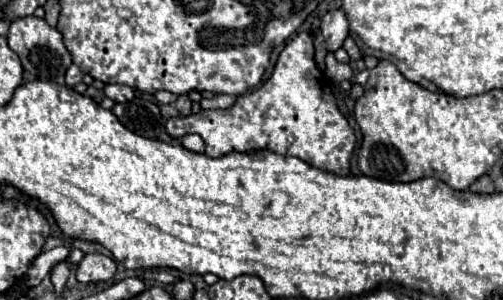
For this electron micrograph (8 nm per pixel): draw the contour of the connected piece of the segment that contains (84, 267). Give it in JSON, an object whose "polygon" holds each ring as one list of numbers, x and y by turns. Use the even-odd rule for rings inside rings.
{"polygon":[[87,253,77,267,77,281,81,283,101,283,109,281,115,273,115,261,101,253]]}

